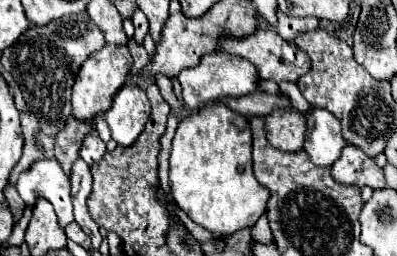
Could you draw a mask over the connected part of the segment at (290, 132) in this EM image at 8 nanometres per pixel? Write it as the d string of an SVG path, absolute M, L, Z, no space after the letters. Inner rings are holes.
M273 110L265 116L267 140L281 152L299 152L305 140L305 118L295 110Z

